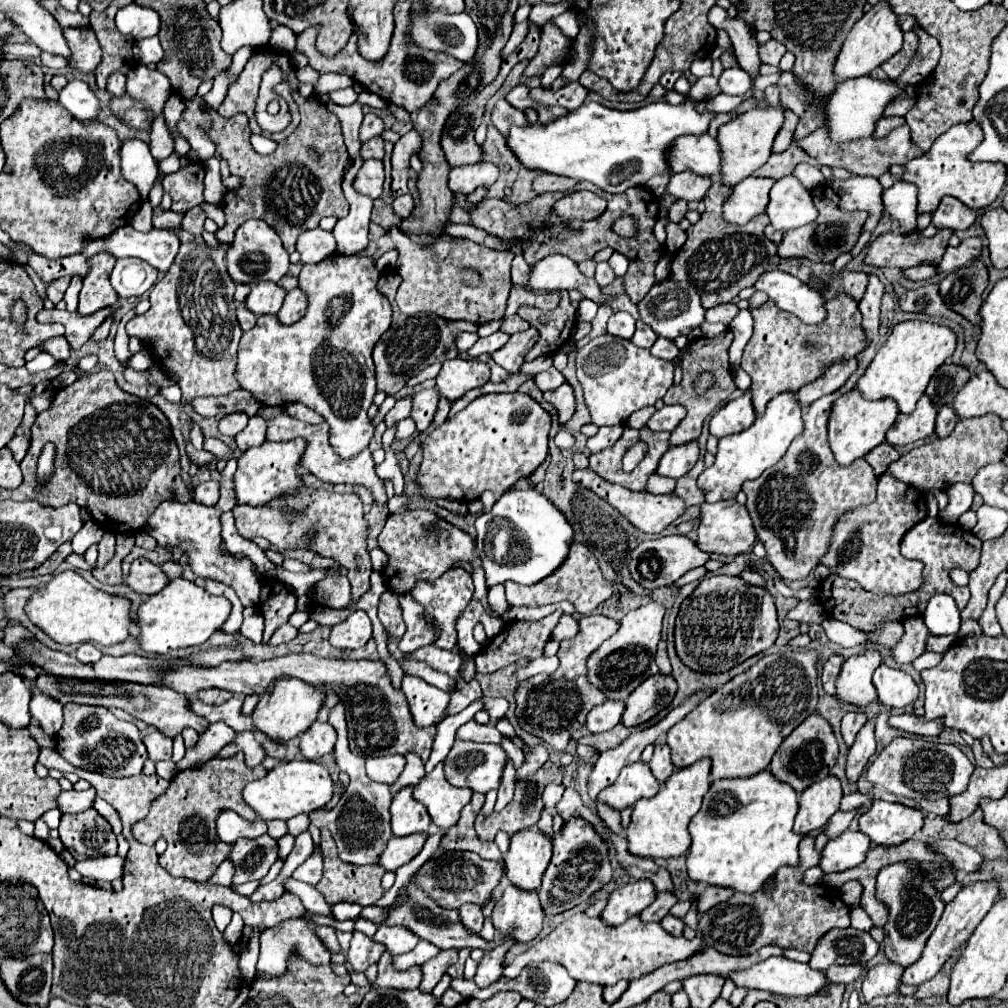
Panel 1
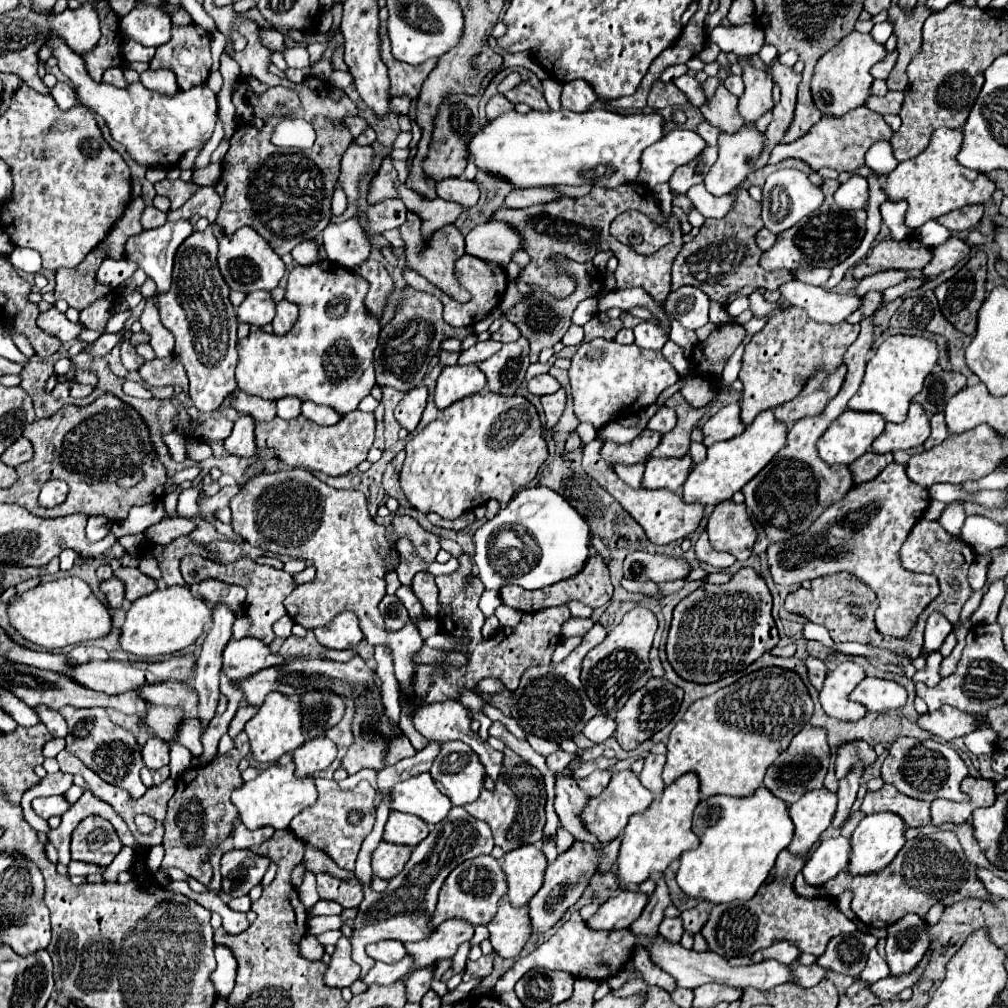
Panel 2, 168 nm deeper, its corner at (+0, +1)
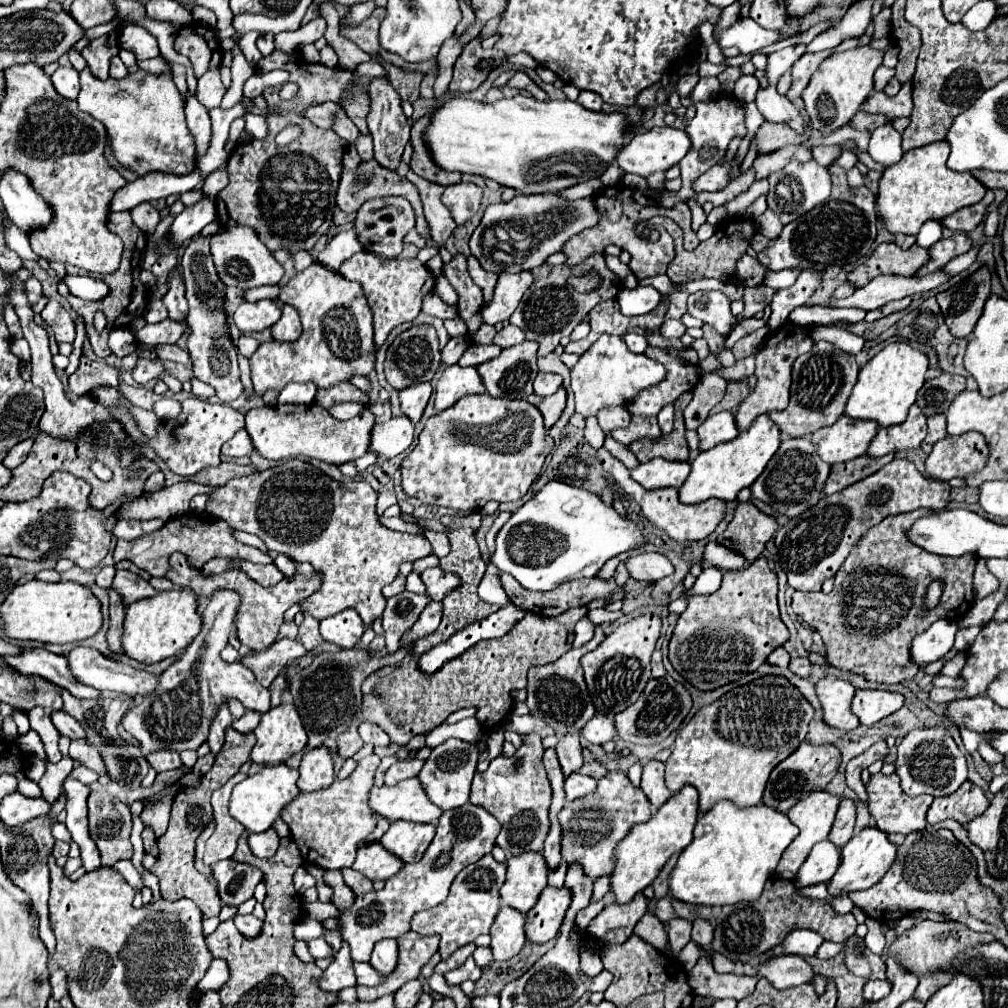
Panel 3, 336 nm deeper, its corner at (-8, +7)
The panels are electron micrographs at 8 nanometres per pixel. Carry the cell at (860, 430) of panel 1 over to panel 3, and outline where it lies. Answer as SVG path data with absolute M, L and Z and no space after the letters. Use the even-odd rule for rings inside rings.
M841 415L837 423L815 431L811 435L811 441L817 449L817 455L825 463L833 465L865 455L875 433L877 425L873 425L871 421L853 421Z

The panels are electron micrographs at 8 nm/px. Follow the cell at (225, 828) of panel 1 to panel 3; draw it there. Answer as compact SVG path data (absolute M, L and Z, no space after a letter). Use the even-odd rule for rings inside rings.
M267 829L265 833L251 833L249 845L255 857L273 857L279 847L279 837L273 829Z

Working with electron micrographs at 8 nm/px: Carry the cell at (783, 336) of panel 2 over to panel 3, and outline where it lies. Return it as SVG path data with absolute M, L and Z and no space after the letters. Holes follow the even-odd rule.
M785 323L771 337L767 337L767 341L763 343L763 349L759 351L759 355L755 355L757 385L749 393L749 397L739 405L739 409L735 413L735 425L739 427L739 431L749 429L749 425L755 421L757 415L771 413L771 411L783 411L787 407L789 385L791 385L791 365L801 353L807 353L813 345L815 345L815 341L809 337L809 329L801 327L801 325L793 325L793 323Z

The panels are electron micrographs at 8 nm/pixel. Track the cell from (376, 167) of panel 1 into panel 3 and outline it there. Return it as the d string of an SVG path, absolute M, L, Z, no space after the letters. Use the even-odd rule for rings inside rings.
M337 111L333 117L333 125L331 129L345 141L349 141L351 145L355 143L355 139L359 137L359 129L353 125L353 121L345 115L345 111Z

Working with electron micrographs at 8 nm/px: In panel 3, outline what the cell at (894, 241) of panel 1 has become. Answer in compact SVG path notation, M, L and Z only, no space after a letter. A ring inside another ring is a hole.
M881 243L863 265L859 265L847 275L847 281L859 289L879 275L911 277L927 259L929 259L929 253L923 247L913 245L911 249L903 251L895 243Z

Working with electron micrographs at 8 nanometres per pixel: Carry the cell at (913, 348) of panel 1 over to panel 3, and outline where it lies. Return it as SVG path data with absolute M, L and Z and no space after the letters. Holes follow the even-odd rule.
M903 341L889 343L859 371L859 379L845 403L843 415L851 419L875 421L879 427L903 423L909 407L915 403L917 391L925 383L925 373L927 373L927 357L921 351L909 347Z

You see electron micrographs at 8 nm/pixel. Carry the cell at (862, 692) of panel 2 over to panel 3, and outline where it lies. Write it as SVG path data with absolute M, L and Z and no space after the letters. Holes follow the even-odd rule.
M861 689L851 701L851 713L861 725L873 725L903 707L903 695L891 691Z

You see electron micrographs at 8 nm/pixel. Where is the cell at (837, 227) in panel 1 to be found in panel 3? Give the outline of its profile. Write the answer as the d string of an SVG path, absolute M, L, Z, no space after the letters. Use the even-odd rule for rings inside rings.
M833 163L829 167L833 191L831 197L811 209L801 219L789 223L783 227L781 235L757 255L757 261L767 267L769 271L783 271L783 269L815 269L825 271L829 267L845 267L845 265L857 265L859 259L867 257L877 231L875 231L875 195L869 187L857 187L851 189L845 179L845 169Z

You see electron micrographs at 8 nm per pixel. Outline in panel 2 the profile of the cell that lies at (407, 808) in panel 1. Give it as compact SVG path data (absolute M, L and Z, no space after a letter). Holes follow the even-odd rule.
M391 811L389 821L385 825L383 839L389 843L399 843L399 845L411 845L415 847L429 835L429 825L421 821L417 815L401 813L401 811Z

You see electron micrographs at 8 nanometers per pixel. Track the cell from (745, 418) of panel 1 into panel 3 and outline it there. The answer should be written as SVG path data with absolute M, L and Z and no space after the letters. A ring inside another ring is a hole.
M721 411L717 415L707 417L701 427L697 429L699 435L699 451L707 451L719 443L727 443L739 435L735 425L735 417L731 411Z

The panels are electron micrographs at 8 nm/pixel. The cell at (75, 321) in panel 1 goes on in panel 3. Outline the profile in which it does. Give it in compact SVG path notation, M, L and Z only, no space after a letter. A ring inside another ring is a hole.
M49 301L41 311L43 321L53 329L57 343L73 343L75 341L75 323L69 313L63 309L59 301Z

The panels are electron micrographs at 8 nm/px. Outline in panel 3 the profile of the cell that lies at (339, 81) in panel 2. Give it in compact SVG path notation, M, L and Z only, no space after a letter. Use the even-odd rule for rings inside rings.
M371 59L371 61L358 65L354 74L356 74L358 77L377 77L377 75L387 75L387 69L385 69L385 67L381 67L376 60Z

